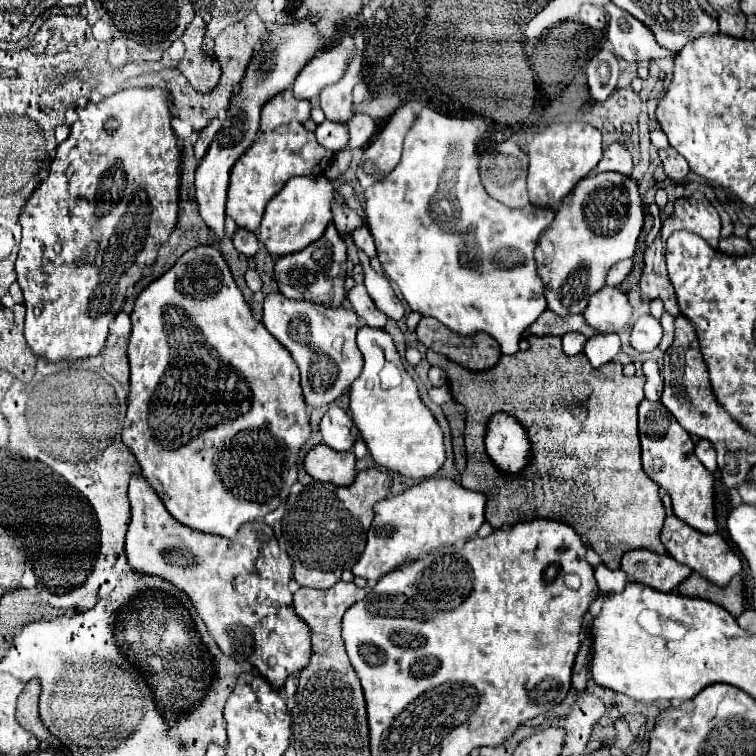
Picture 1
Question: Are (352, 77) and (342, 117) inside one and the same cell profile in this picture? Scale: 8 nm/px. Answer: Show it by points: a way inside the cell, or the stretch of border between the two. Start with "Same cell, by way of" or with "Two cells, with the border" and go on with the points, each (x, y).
Same cell, by way of (336, 99)

